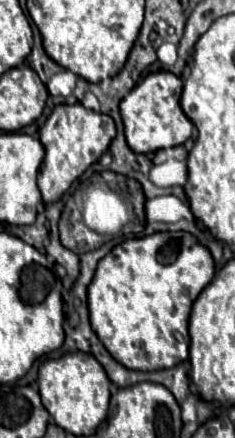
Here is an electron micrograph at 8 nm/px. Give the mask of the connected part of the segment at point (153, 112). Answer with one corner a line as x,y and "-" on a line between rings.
169,71
147,75
133,91
121,101
121,117
125,125
125,137
129,147
137,153
151,153
165,147
185,143
193,135
193,123
187,119
179,105
181,79

